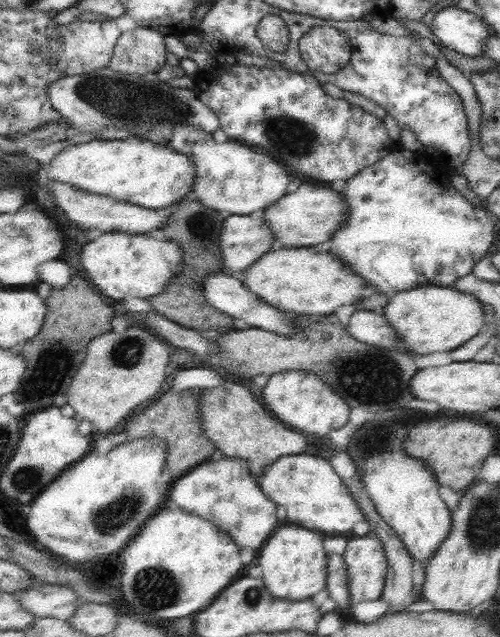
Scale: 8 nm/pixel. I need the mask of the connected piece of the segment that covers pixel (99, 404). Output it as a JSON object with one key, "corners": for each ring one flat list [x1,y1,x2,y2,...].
{"corners":[[129,327,121,335,109,331,91,339,65,393,65,403,73,407,75,423,89,421,99,433,115,431,115,427,125,423,139,405,153,399,159,387,167,383,167,357,169,349,165,341,141,327]]}

